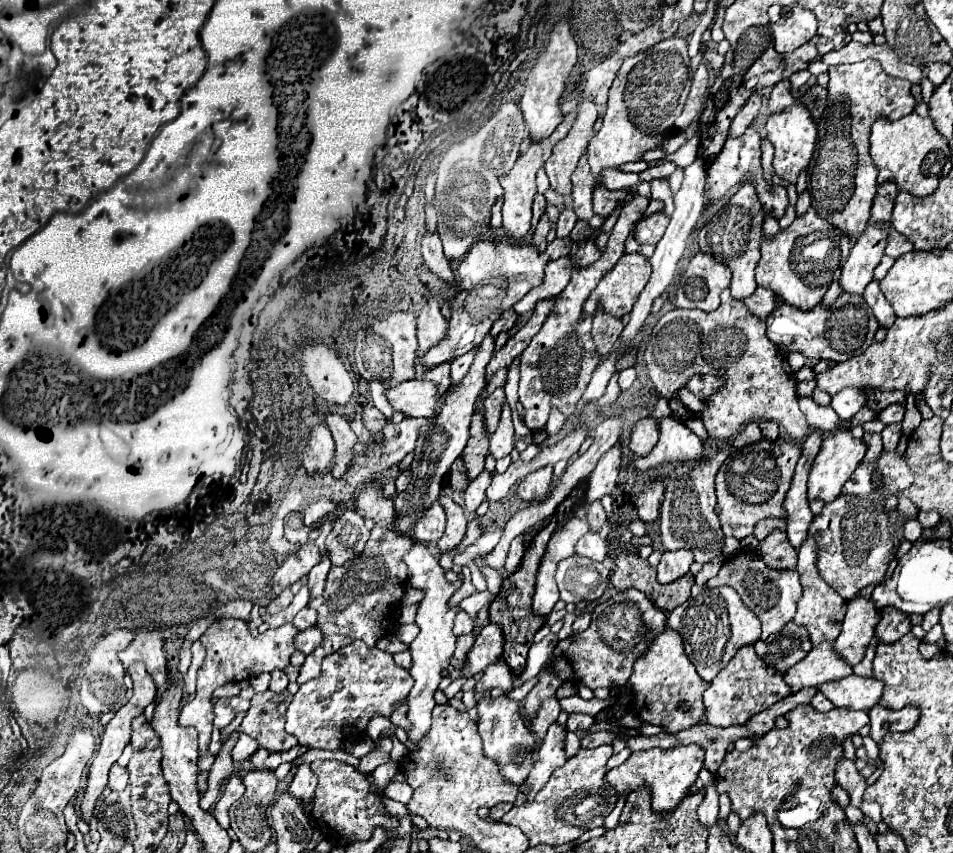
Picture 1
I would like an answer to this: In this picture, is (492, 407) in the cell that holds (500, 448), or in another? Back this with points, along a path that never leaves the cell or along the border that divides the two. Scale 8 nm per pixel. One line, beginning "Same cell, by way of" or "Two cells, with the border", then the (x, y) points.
Two cells, with the border (490, 437), (497, 431), (497, 426), (499, 425), (502, 407), (505, 401)

